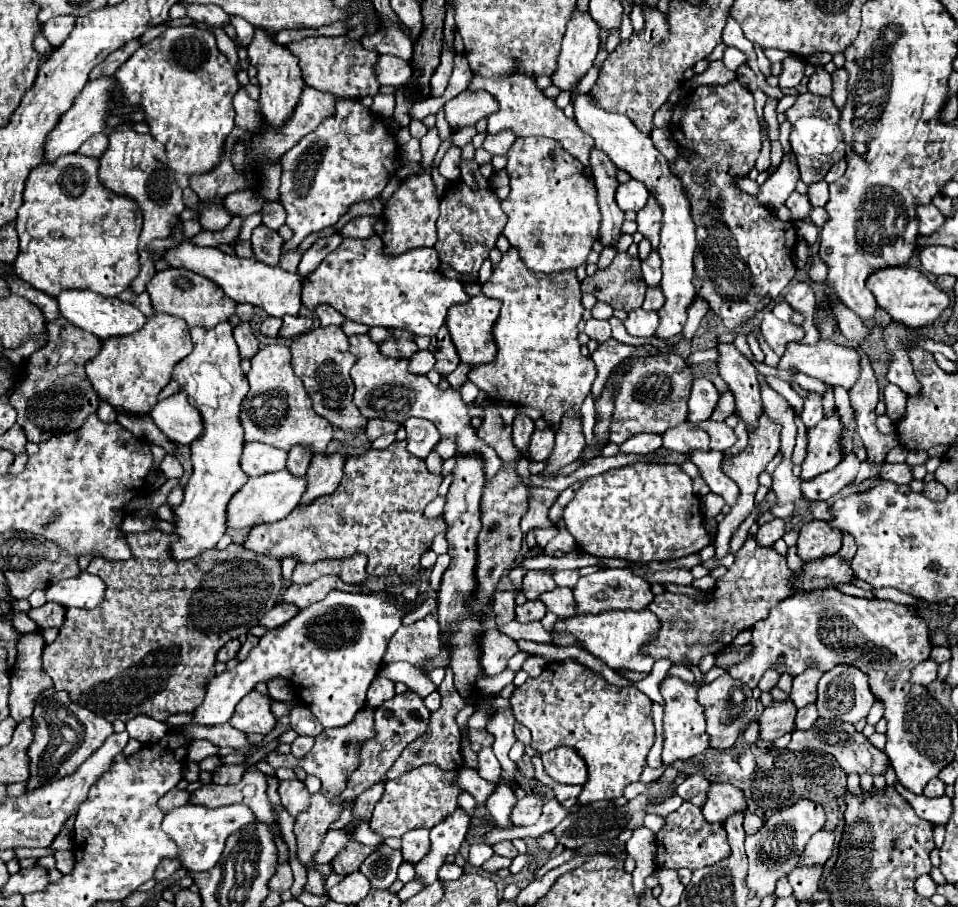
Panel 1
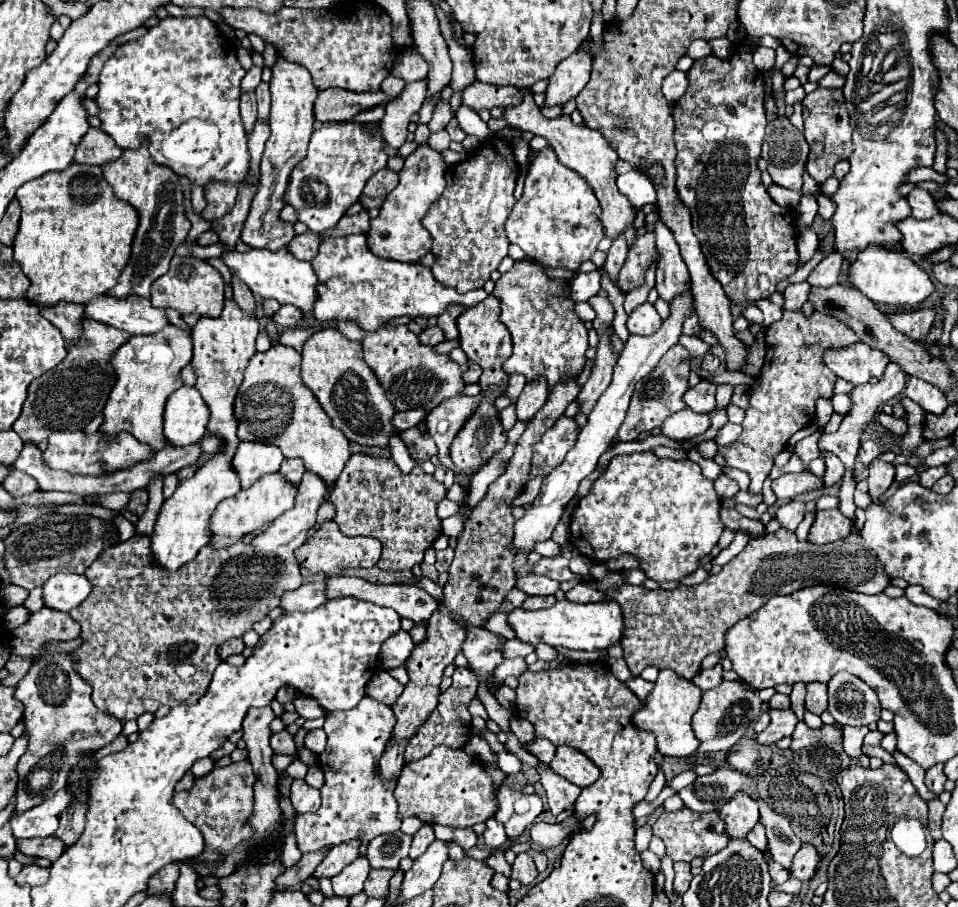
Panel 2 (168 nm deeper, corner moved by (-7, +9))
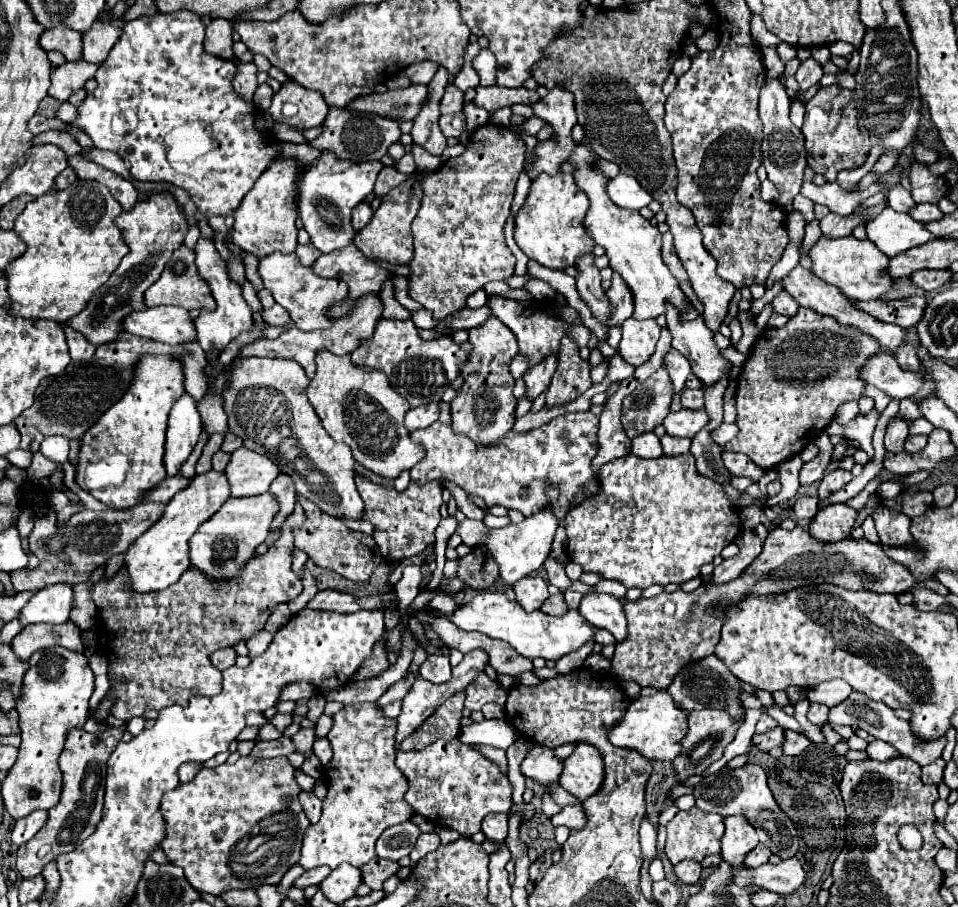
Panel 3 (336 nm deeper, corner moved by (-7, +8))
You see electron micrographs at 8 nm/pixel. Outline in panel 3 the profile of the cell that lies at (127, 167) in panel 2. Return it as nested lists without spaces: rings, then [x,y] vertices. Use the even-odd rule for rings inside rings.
[[[153,194],[147,202],[137,202],[131,212],[121,212],[115,224],[121,230],[123,242],[129,246],[129,254],[121,260],[113,276],[91,296],[87,308],[65,322],[75,332],[83,334],[93,346],[115,342],[117,334],[123,330],[121,320],[131,312],[147,308],[143,302],[145,290],[161,276],[165,262],[187,234],[187,220],[181,208],[173,196],[163,194]]]

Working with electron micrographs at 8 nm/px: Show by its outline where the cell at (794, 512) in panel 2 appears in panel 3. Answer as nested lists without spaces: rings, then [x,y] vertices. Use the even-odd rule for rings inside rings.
[[[799,494],[795,504],[793,504],[793,512],[799,520],[811,520],[815,518],[819,510],[819,498],[817,496],[807,496],[807,494]]]

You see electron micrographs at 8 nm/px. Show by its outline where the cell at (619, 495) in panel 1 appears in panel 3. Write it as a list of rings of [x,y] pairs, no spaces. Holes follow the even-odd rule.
[[[685,452],[685,454],[679,454],[679,456],[659,456],[655,460],[645,460],[645,458],[639,458],[635,454],[625,454],[621,458],[615,458],[607,464],[601,466],[601,496],[595,496],[595,498],[589,498],[589,500],[583,500],[581,504],[577,504],[567,516],[565,516],[565,530],[567,530],[567,536],[569,536],[569,544],[567,544],[567,556],[577,562],[583,572],[595,572],[599,574],[601,578],[609,578],[609,580],[617,580],[621,582],[625,588],[649,588],[653,584],[659,584],[659,586],[667,586],[667,584],[683,584],[691,578],[697,578],[699,576],[699,570],[703,564],[711,564],[715,556],[721,554],[721,550],[725,546],[729,546],[731,542],[735,542],[735,538],[739,536],[741,532],[741,516],[739,516],[739,510],[731,504],[729,496],[725,494],[723,486],[711,478],[705,478],[697,472],[697,466],[695,466],[695,458],[691,452]]]

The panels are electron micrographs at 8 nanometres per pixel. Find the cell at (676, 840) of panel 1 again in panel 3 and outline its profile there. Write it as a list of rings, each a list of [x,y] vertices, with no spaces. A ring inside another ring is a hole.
[[[699,808],[677,812],[677,816],[667,824],[665,854],[671,864],[685,858],[701,862],[709,854],[721,850],[725,826],[719,814],[709,814]]]

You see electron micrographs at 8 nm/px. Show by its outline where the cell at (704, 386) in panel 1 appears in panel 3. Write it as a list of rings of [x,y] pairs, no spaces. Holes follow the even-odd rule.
[[[683,390],[681,392],[681,406],[689,410],[701,410],[703,408],[703,390]]]

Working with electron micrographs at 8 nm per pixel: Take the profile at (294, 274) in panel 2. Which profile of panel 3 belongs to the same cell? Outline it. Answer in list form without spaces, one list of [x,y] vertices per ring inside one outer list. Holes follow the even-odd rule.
[[[273,252],[271,256],[265,256],[259,260],[259,276],[263,278],[265,288],[269,288],[273,292],[273,298],[277,304],[281,304],[293,324],[299,330],[317,330],[317,328],[329,328],[331,324],[331,316],[329,310],[343,302],[349,294],[349,288],[343,280],[337,278],[323,278],[317,276],[313,272],[313,268],[307,268],[299,262],[297,254],[281,254],[281,252]]]

